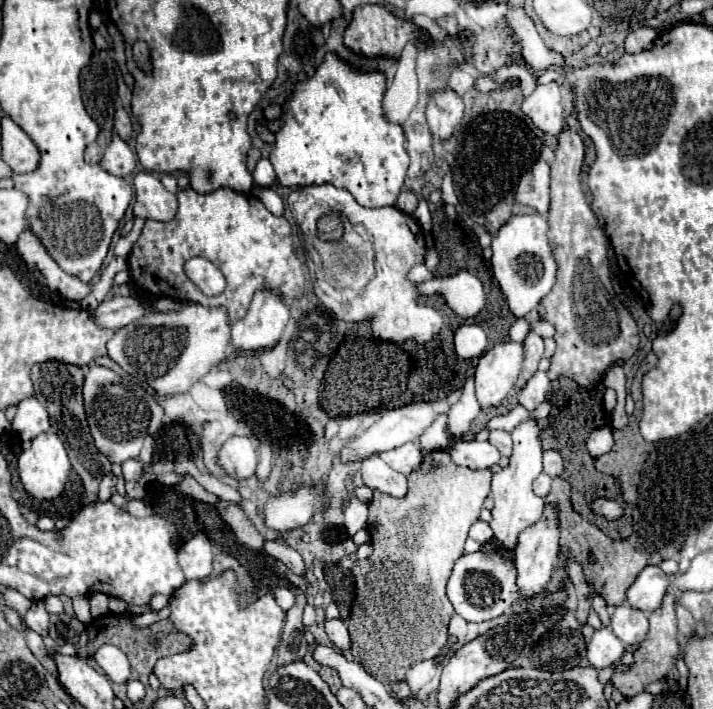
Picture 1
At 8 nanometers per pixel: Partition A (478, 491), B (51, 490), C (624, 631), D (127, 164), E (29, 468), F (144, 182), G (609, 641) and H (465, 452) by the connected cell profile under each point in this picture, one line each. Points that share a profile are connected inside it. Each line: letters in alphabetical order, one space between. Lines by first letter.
A
B E
C
D
F
G
H

